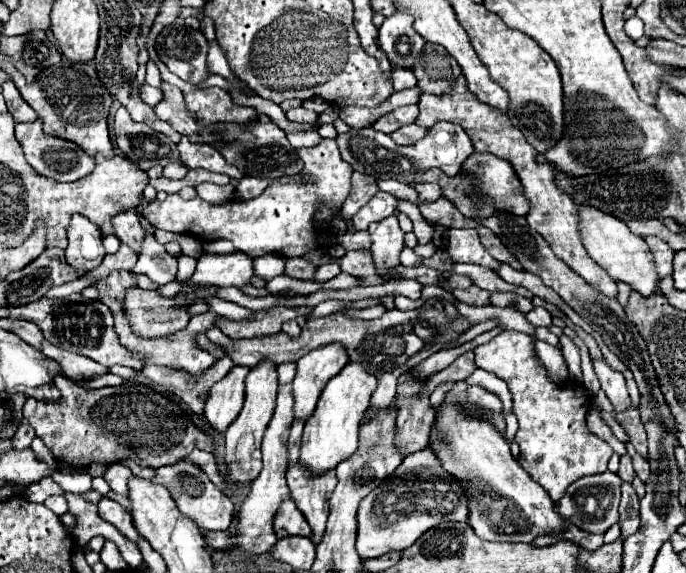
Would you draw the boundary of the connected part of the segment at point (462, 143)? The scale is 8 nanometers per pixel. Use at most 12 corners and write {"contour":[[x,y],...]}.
{"contour":[[438,122],[414,146],[352,128],[342,158],[378,180],[414,186],[432,166],[456,176],[474,152],[458,124]]}

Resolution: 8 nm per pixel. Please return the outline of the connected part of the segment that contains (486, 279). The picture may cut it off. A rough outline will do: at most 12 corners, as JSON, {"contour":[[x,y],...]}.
{"contour":[[456,264],[456,274],[468,274],[488,292],[514,292],[528,298],[522,286],[506,284],[494,270],[472,264]]}

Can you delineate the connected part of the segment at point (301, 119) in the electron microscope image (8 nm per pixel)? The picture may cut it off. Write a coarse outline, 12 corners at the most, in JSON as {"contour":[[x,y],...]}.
{"contour":[[306,108],[288,112],[288,120],[316,124],[318,114]]}

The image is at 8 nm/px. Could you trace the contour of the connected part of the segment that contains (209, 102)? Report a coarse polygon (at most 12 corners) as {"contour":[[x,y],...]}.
{"contour":[[158,64],[160,78],[184,92],[198,124],[258,118],[254,108],[232,102],[222,88],[196,90]]}

